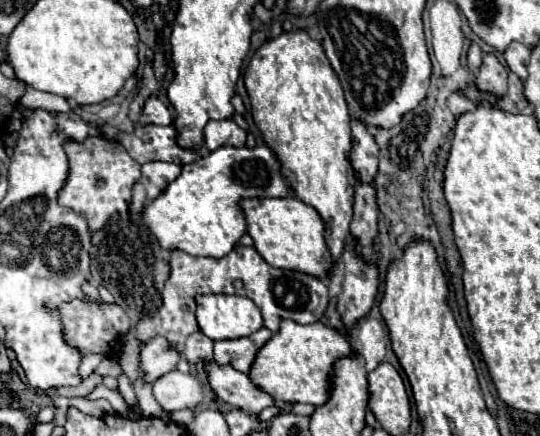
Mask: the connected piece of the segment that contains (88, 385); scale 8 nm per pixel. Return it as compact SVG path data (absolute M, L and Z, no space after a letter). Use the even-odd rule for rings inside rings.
M92 372L88 378L84 378L84 380L80 382L80 386L76 386L76 388L56 388L56 394L58 394L58 396L86 396L86 394L90 394L90 392L94 390L94 386L100 384L100 382L102 382L102 376L98 376L96 372Z

